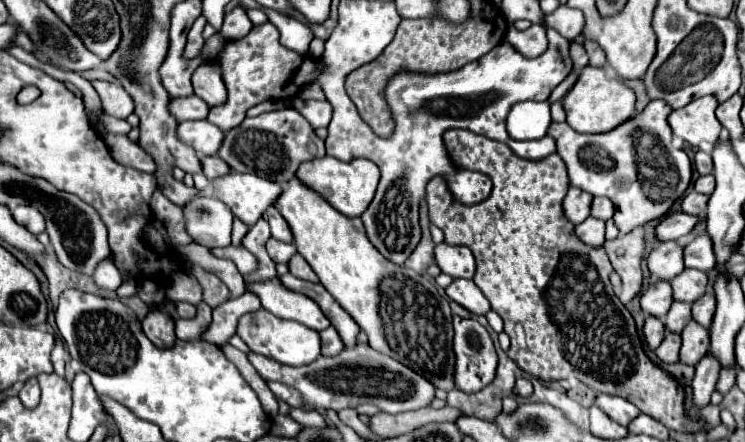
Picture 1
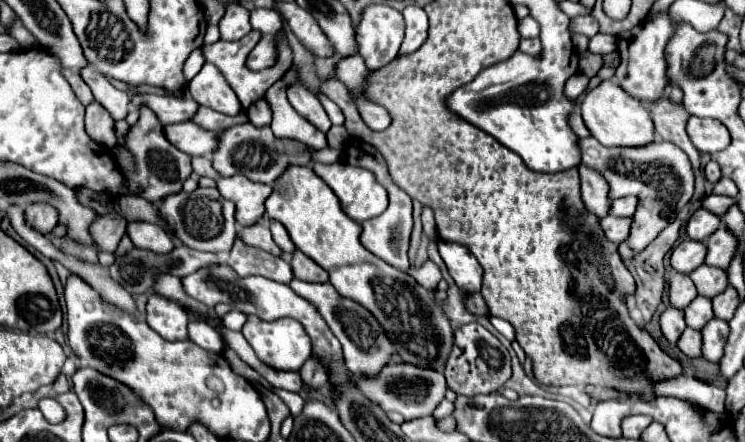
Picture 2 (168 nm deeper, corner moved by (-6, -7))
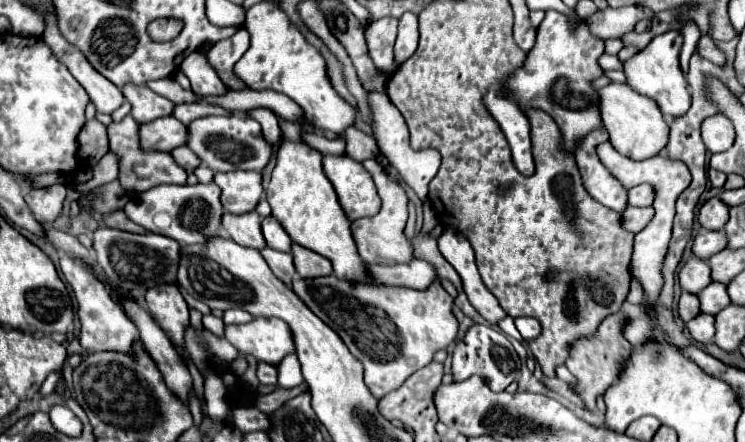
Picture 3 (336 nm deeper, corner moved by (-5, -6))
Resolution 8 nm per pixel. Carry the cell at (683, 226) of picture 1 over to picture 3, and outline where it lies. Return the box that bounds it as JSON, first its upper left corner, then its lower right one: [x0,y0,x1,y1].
[699,198,729,230]

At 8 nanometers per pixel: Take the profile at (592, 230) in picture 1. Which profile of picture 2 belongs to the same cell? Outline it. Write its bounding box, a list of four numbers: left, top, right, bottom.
[600,215,632,243]

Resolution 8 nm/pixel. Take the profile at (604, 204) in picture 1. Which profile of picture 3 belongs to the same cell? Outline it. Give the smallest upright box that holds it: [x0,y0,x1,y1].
[629,184,653,206]

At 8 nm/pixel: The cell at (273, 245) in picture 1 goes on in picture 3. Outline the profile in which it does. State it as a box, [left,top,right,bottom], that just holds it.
[223,212,267,250]

